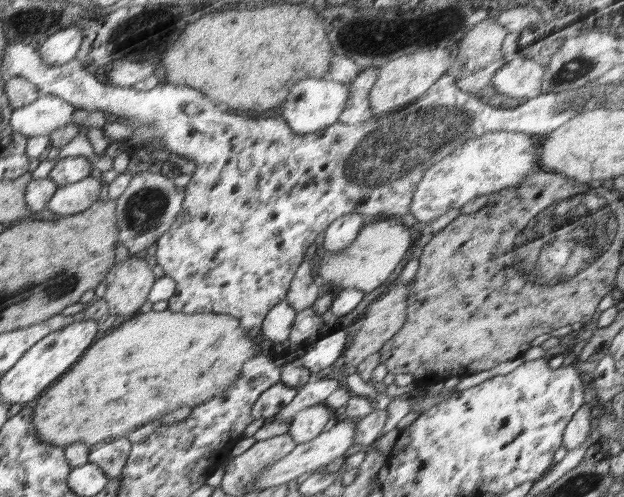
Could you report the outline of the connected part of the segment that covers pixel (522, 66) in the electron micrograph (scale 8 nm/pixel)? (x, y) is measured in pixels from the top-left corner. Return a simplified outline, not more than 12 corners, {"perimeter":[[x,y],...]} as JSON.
{"perimeter":[[515,58],[490,84],[512,98],[540,94],[546,60]]}

